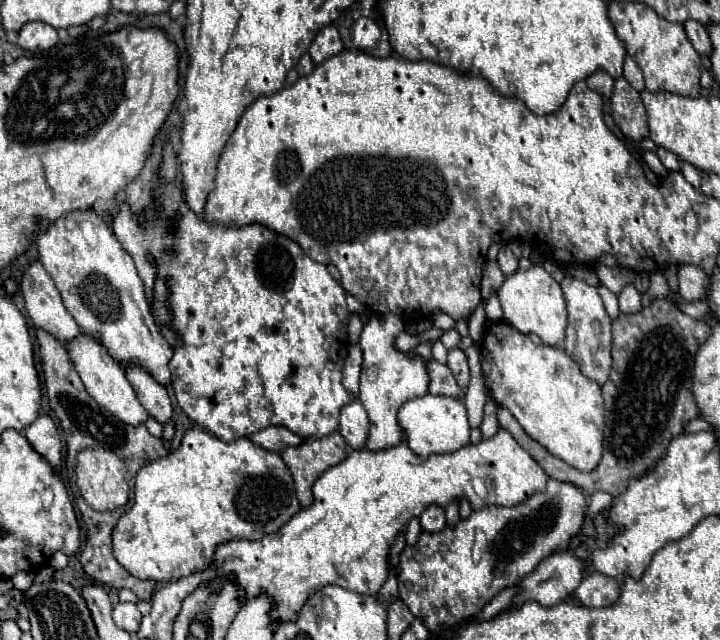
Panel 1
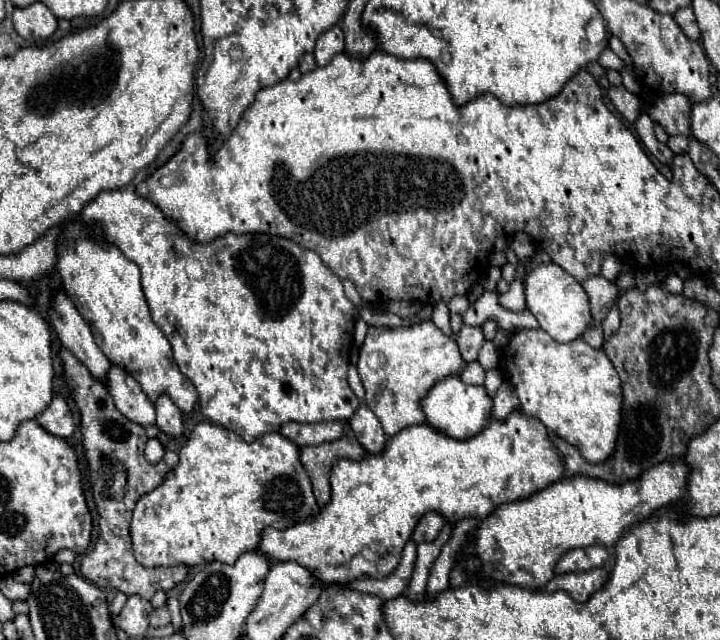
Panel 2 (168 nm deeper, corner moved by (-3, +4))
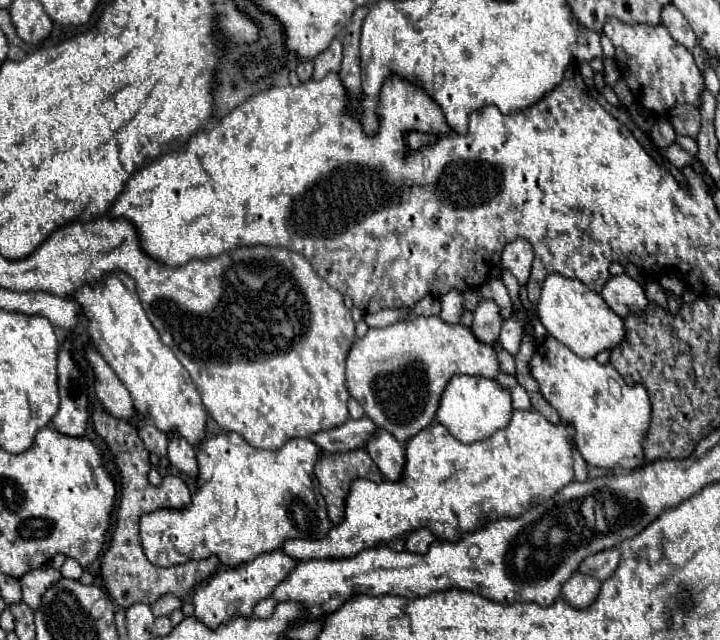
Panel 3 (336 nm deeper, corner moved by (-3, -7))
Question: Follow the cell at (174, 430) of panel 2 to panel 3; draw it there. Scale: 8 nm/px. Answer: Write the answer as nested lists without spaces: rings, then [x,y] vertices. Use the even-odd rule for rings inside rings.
[[[173,430],[167,432],[167,438],[169,438],[169,448],[167,448],[167,456],[169,456],[169,462],[179,468],[181,472],[187,472],[191,476],[197,476],[197,460],[195,460],[195,450],[193,446],[177,436]]]

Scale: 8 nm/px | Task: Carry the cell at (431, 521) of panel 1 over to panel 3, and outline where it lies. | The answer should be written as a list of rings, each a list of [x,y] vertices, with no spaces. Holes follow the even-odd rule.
[[[423,528],[423,530],[415,530],[415,532],[411,532],[411,536],[407,538],[407,552],[417,552],[417,554],[423,554],[423,552],[427,552],[427,548],[435,542],[437,538],[435,538],[435,534],[431,532],[431,530],[427,530],[427,528]]]

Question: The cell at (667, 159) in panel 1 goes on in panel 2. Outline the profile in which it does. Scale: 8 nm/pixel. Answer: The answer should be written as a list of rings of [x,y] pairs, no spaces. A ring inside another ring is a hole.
[[[675,135],[675,137],[669,137],[669,141],[667,141],[667,145],[671,147],[671,151],[675,155],[685,153],[687,151],[687,143],[689,143],[689,139],[685,135]]]

